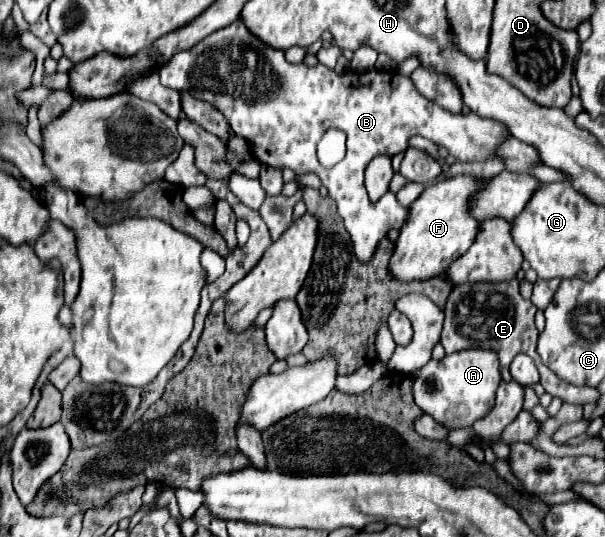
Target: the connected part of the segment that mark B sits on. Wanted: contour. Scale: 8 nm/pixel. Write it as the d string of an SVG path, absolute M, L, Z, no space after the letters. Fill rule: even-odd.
M243 20L213 32L191 50L177 52L159 70L159 76L163 86L177 92L189 92L191 96L213 104L227 122L233 118L235 126L237 122L241 126L241 122L247 120L247 136L243 138L249 142L253 158L259 164L289 168L297 176L315 172L329 190L329 196L337 200L339 216L343 218L355 256L361 264L367 264L389 230L401 230L409 216L409 208L401 206L391 192L377 202L369 200L363 172L373 156L395 156L409 148L409 138L423 136L437 146L445 146L449 154L461 162L481 162L493 158L495 148L507 136L505 126L493 124L493 120L473 112L451 114L443 110L421 96L411 78L397 72L371 70L357 74L349 70L337 74L323 64L315 68L309 68L303 62L291 64L283 50L261 44L261 40L245 28ZM329 128L339 128L347 134L347 156L343 158L343 164L325 170L317 162L315 148Z

